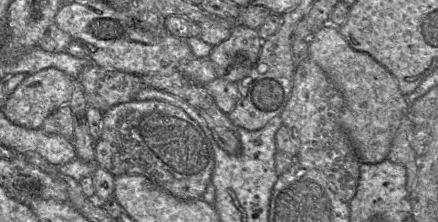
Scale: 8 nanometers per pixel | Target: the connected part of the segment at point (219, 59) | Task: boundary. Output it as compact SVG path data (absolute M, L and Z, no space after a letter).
M240 23L233 25L229 37L209 54L217 77L237 83L256 65L263 40L258 31Z

